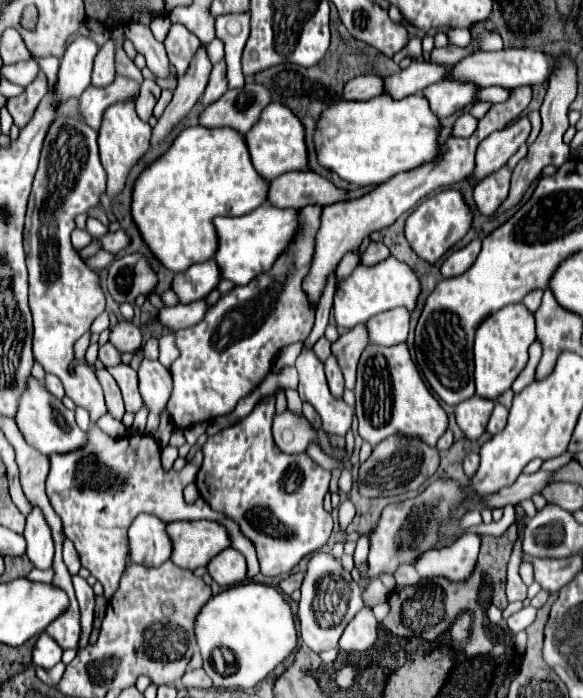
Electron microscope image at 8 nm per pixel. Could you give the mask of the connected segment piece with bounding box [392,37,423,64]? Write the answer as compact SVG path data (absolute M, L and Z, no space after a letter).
M415 37L409 40L408 44L396 53L392 59L395 63L399 64L405 57L418 57L422 54L422 41L420 38Z

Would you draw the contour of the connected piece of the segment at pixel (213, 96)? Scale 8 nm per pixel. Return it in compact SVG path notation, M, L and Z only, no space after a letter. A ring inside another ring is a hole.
M224 60L218 62L210 74L210 82L204 90L204 96L202 96L202 104L204 108L214 104L216 100L220 100L220 96L224 96L224 92L228 90L228 82L226 82L226 64Z

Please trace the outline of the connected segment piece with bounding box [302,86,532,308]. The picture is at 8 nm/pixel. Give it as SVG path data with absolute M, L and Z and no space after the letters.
M522 86L512 90L512 96L508 102L502 104L494 104L486 116L478 122L476 132L470 138L448 138L442 146L440 146L440 156L436 162L432 164L424 164L412 172L400 172L396 174L392 180L388 180L388 184L380 184L374 190L370 190L368 194L364 194L362 198L350 200L350 202L338 202L332 206L322 208L322 216L320 216L320 230L316 234L316 244L314 244L314 256L312 256L312 264L310 264L310 272L304 278L304 294L308 296L308 302L312 308L318 306L318 300L328 284L328 276L332 272L336 272L340 260L348 254L360 248L362 240L368 238L372 232L388 228L390 224L394 224L402 214L410 212L422 198L426 198L430 192L438 190L438 188L446 188L452 186L460 180L466 180L472 170L474 170L474 154L478 144L492 132L506 128L512 120L516 120L528 106L532 98L532 88L530 86Z

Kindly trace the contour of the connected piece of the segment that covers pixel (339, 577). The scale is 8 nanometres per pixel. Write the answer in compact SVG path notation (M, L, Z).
M316 552L308 562L306 578L300 590L302 590L302 598L298 606L298 620L300 620L300 636L304 644L312 648L316 654L330 648L338 648L338 640L344 628L362 608L358 584L352 580L350 572L346 572L330 554Z

